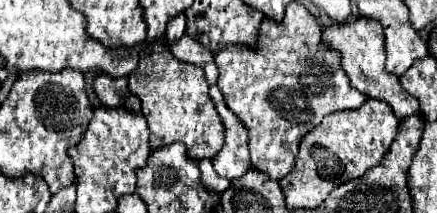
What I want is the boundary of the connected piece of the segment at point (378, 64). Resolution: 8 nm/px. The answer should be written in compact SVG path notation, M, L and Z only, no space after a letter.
M358 18L354 22L344 22L344 24L334 24L324 28L322 32L324 42L328 42L332 48L336 48L342 54L342 68L346 70L350 82L354 88L360 92L368 94L370 98L386 102L396 118L408 118L412 114L420 114L420 102L410 96L402 86L396 76L386 72L384 60L386 60L386 50L384 50L384 32L382 26L376 20L368 18Z

